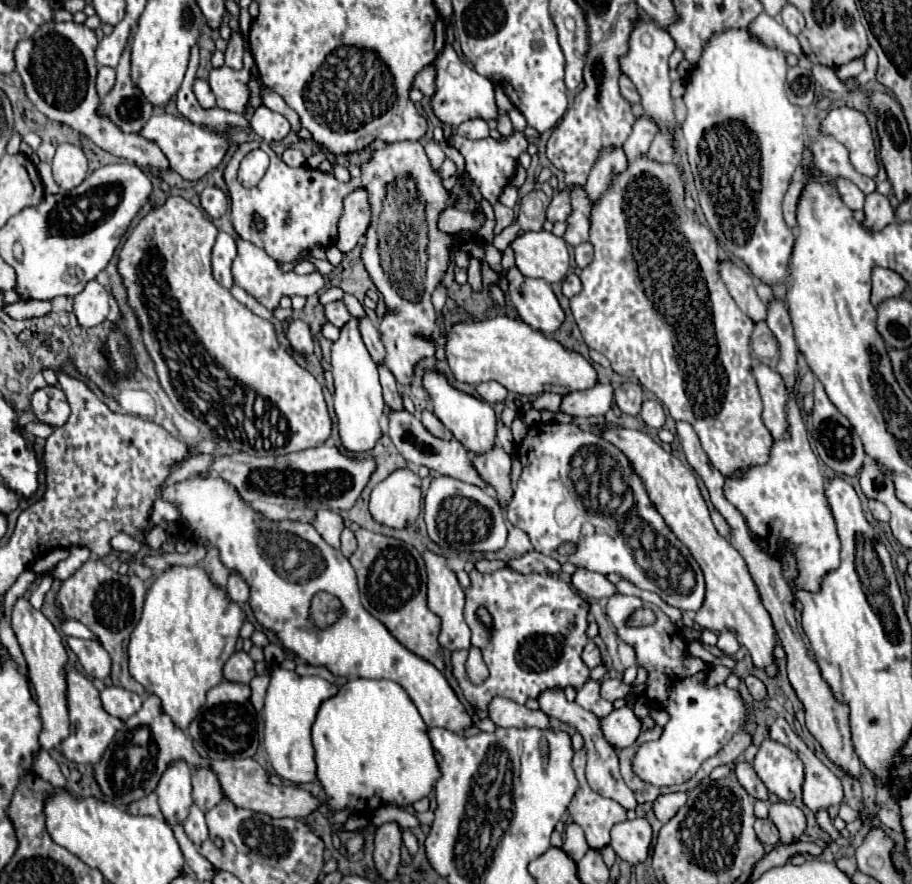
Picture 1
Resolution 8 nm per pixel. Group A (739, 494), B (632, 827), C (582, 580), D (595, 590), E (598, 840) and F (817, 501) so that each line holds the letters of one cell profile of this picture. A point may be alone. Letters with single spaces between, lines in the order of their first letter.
A F
B
C D
E

